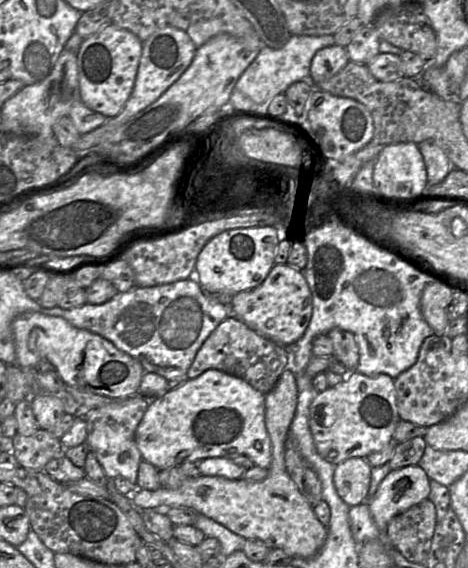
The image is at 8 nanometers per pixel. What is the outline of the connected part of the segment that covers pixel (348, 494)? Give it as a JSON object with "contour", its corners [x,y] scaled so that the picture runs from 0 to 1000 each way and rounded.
{"contour":[[[756,805],[724,815],[712,847],[726,877],[748,893],[774,887],[786,870],[795,822],[782,806]]]}

